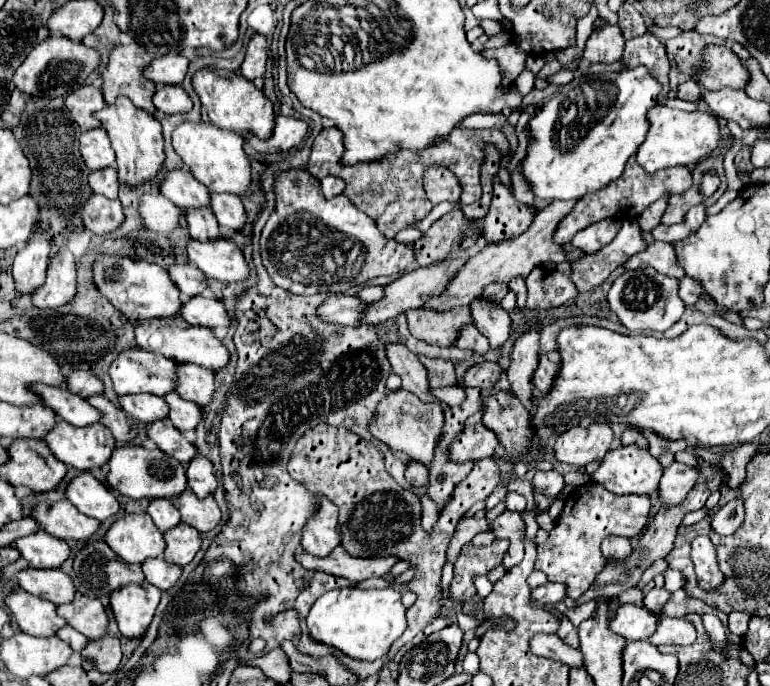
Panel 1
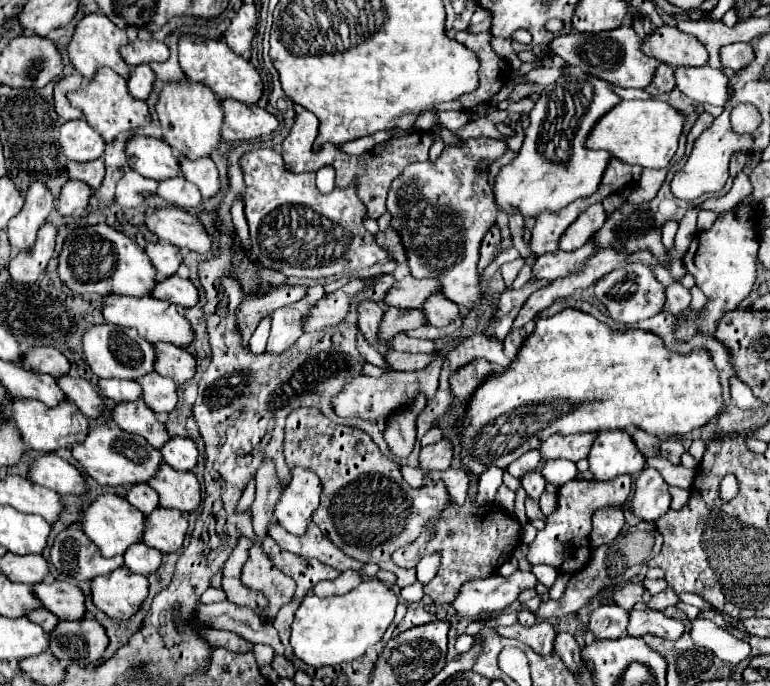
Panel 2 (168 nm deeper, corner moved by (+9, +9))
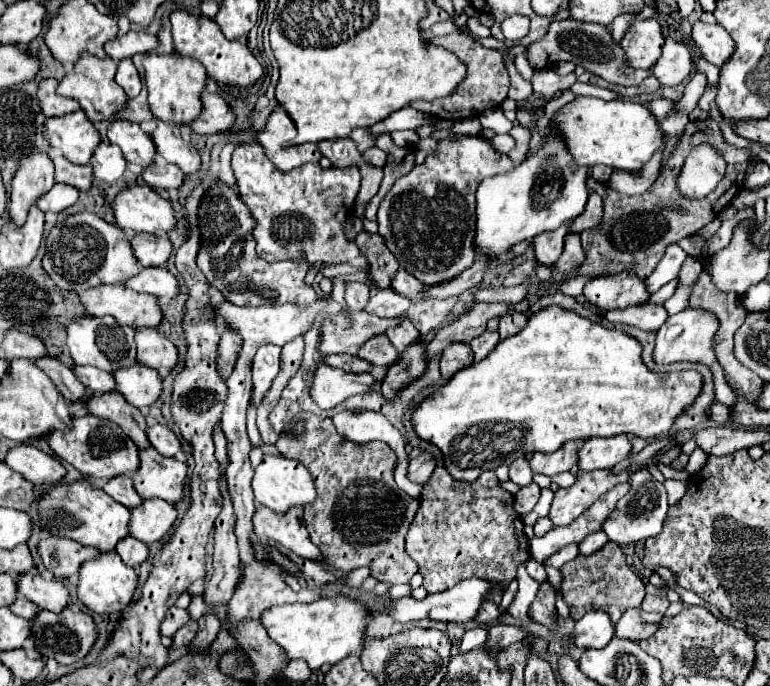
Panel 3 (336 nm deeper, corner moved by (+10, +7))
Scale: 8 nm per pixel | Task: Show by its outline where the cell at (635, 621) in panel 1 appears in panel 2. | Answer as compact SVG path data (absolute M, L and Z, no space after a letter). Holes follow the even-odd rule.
M602 604L592 612L588 628L598 640L620 638L628 628L628 612L618 604Z

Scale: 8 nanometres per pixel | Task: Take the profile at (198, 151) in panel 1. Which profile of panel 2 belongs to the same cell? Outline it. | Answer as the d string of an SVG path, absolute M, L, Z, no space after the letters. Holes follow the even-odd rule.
M188 80L180 84L166 84L158 98L156 112L162 126L162 138L172 146L178 156L198 160L210 156L218 148L222 140L220 128L224 122L224 112L216 96L210 94L210 88L202 84L188 84Z

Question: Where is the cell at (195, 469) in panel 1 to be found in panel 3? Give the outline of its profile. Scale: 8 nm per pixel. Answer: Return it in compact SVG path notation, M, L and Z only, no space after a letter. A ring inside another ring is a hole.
M149 424L145 430L151 446L155 450L159 450L159 454L165 456L177 456L181 452L181 444L177 440L177 436L163 424Z

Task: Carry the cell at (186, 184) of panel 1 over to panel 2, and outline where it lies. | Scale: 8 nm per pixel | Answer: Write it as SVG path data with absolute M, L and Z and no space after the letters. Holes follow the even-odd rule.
M134 136L126 144L126 152L132 170L142 174L144 178L160 182L180 176L180 160L164 140Z

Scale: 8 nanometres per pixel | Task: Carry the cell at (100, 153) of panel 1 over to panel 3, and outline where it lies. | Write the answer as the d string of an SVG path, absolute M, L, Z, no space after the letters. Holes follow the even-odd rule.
M81 108L63 116L47 118L43 124L43 136L51 148L59 148L73 164L89 164L93 150L101 142L99 132Z

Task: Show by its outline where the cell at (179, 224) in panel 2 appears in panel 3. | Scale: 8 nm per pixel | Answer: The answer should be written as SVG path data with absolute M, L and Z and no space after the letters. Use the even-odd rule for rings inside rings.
M147 184L121 190L115 196L111 208L117 226L137 234L167 234L175 226L171 204Z

